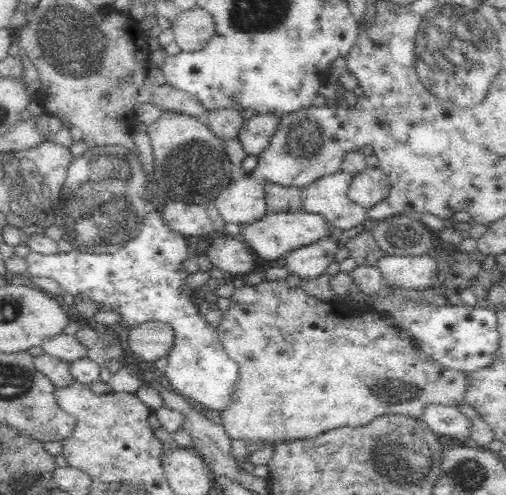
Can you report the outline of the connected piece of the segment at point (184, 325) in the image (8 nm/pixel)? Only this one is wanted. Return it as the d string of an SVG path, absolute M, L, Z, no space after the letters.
M151 209L145 215L139 234L115 252L95 254L72 249L71 252L44 255L31 251L26 257L26 263L31 277L54 280L62 286L64 292L74 298L79 295L88 297L99 305L99 309L115 312L119 317L117 323L121 326L131 328L149 321L169 323L173 327L174 342L165 354L168 366L162 378L169 388L190 399L193 404L219 413L219 410L223 410L231 402L239 365L224 349L218 329L209 326L206 315L199 311L199 305L193 301L195 289L186 285L191 274L185 273L182 265L187 258L187 249L186 237L171 230L162 221L160 213Z

